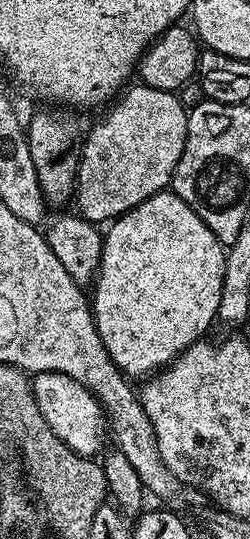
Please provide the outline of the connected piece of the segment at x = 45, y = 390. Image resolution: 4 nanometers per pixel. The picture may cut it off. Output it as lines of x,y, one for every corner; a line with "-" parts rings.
39,373
33,378
33,383
40,415
44,415
52,431
76,453
101,454
103,452
102,436
108,433
108,425
104,420
104,410
98,400
83,385
76,383
76,379
72,379
66,373

